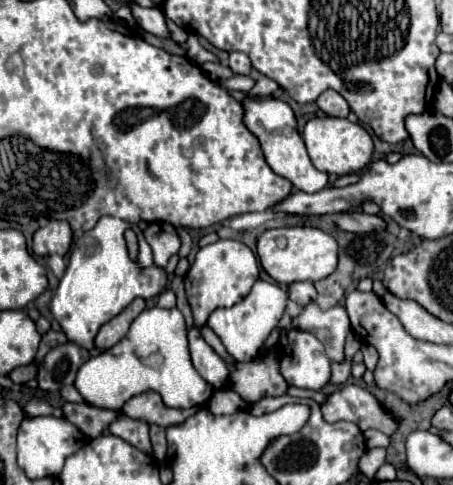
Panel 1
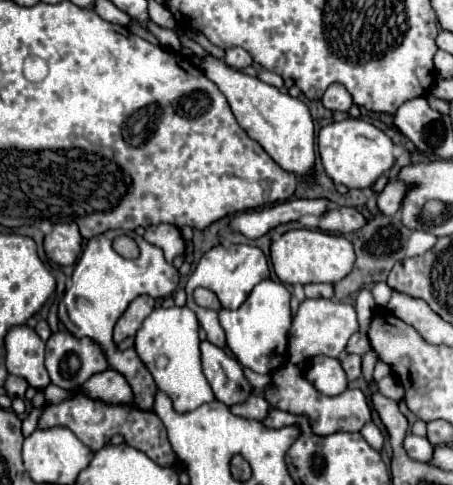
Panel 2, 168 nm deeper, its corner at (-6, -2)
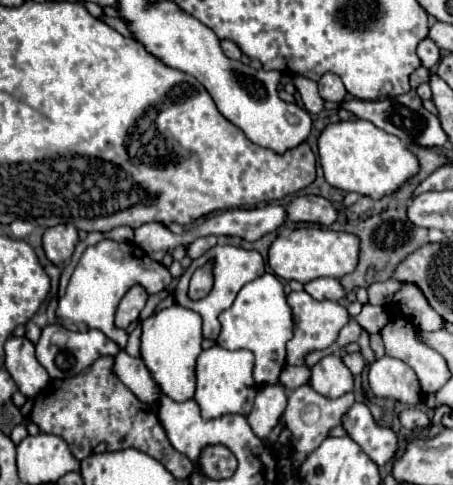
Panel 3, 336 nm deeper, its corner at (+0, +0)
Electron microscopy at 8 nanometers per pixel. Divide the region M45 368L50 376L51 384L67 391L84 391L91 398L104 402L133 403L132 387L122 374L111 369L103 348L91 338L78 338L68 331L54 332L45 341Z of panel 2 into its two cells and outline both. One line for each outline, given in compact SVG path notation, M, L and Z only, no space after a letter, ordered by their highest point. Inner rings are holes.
M68 331L54 332L45 341L45 368L50 376L51 384L67 391L79 391L81 386L94 374L111 369L103 348L91 338L78 338Z
M108 369L100 374L94 374L81 386L81 391L91 398L101 399L104 402L131 404L133 403L132 387L116 370Z

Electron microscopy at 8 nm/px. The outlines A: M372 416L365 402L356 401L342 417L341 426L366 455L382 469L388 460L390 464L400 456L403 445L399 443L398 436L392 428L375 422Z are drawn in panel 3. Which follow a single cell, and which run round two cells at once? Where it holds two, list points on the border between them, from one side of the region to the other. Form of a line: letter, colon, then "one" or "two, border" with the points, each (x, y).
A: one

